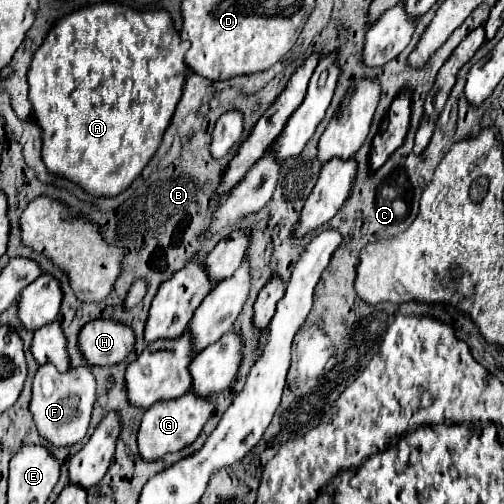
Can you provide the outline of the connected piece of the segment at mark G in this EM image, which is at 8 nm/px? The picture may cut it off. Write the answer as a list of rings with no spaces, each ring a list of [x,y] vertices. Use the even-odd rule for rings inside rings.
[[[186,392],[178,400],[164,400],[164,402],[158,402],[154,406],[146,408],[140,428],[138,428],[138,452],[140,452],[142,460],[154,462],[154,460],[164,458],[170,452],[178,452],[178,450],[190,446],[198,438],[198,434],[200,434],[202,426],[206,424],[208,416],[212,414],[212,410],[214,410],[214,402],[204,400],[204,398],[196,396],[194,392]]]

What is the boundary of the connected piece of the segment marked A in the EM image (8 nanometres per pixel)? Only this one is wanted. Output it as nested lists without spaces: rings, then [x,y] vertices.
[[[96,4],[64,16],[36,50],[30,70],[30,104],[42,128],[46,168],[76,182],[92,196],[112,198],[124,192],[156,154],[174,116],[186,80],[184,54],[188,44],[174,32],[166,10],[140,12],[122,4]]]

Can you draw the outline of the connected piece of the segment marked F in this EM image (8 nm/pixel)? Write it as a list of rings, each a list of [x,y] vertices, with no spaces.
[[[40,366],[32,380],[32,400],[30,412],[34,424],[42,438],[54,446],[72,446],[82,442],[92,418],[92,406],[96,400],[96,382],[88,366],[72,368],[68,372],[58,372],[54,366]]]

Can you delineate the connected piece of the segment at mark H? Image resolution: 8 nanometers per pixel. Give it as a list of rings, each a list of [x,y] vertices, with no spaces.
[[[94,320],[78,334],[78,350],[88,364],[112,366],[122,362],[134,346],[130,326],[112,320]]]

